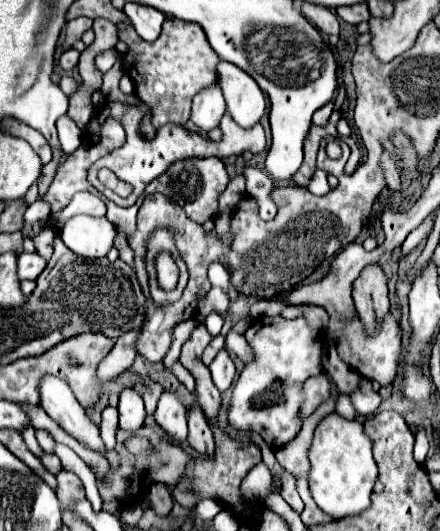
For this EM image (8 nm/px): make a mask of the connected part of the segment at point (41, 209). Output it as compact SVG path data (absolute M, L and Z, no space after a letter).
M38 199L32 205L28 205L28 209L24 213L24 223L26 225L34 225L34 223L38 223L44 217L50 217L50 207L42 199Z

